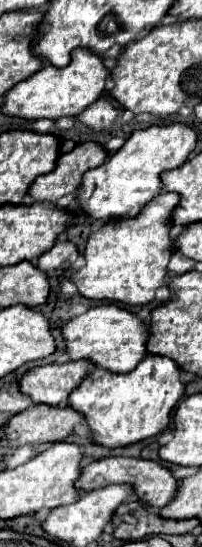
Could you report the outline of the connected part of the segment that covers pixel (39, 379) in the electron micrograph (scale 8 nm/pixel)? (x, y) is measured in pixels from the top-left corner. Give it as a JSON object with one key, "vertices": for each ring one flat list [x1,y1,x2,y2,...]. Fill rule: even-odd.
{"vertices":[[70,361,64,365,42,365,34,367,20,379,20,391,34,403,44,405,66,405,74,385,90,371,90,361]]}

